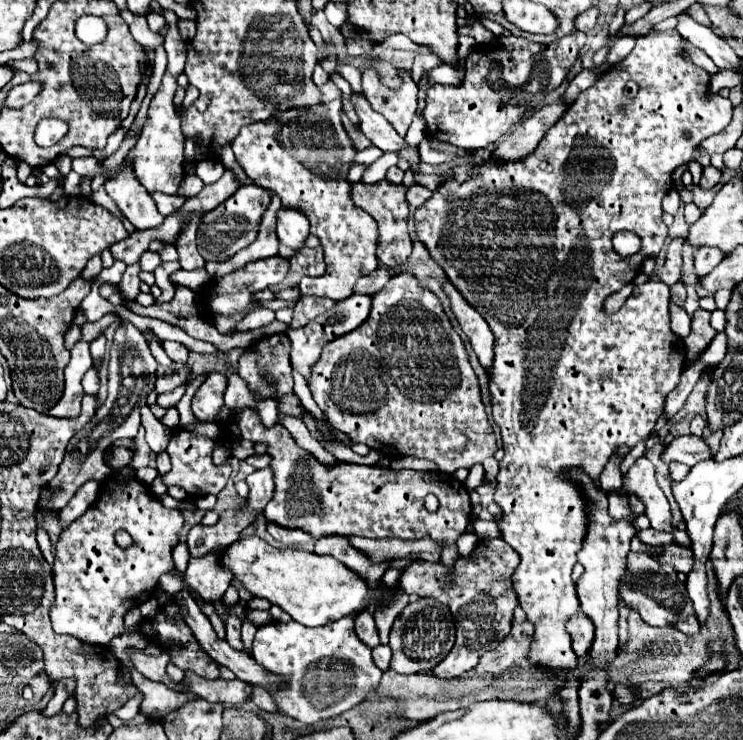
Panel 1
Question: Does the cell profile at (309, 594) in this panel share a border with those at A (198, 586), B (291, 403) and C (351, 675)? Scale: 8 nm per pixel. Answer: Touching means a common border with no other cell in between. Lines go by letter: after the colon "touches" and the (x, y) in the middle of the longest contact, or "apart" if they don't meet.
A: touches (224, 567)
B: apart
C: touches (323, 624)

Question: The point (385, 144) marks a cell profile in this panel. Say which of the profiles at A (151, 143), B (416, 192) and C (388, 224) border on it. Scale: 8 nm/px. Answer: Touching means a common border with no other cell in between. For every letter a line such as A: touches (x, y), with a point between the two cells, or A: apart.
A: apart
B: apart
C: apart

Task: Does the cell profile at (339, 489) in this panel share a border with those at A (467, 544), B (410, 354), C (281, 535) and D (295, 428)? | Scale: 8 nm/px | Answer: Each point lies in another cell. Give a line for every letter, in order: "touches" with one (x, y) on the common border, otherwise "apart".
A: touches (457, 542)
B: touches (445, 472)
C: touches (293, 528)
D: touches (304, 448)

